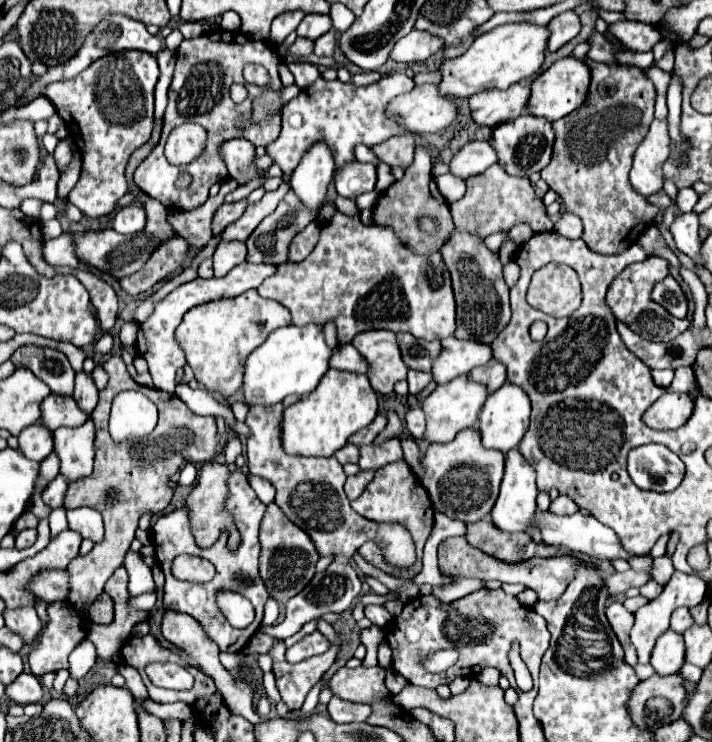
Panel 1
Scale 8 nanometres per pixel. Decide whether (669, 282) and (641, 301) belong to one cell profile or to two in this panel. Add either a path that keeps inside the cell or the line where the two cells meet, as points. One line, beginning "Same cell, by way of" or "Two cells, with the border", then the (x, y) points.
Two cells, with the border (669, 274), (654, 287), (651, 294), (652, 299), (662, 305), (664, 309), (667, 309), (674, 317), (678, 319), (686, 318)

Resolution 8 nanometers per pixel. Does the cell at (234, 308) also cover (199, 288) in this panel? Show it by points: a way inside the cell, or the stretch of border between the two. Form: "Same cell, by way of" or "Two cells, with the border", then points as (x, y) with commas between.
Two cells, with the border (177, 338), (176, 329), (180, 326), (184, 315), (190, 309), (198, 305), (210, 303), (210, 301), (237, 297), (250, 289), (258, 289)

